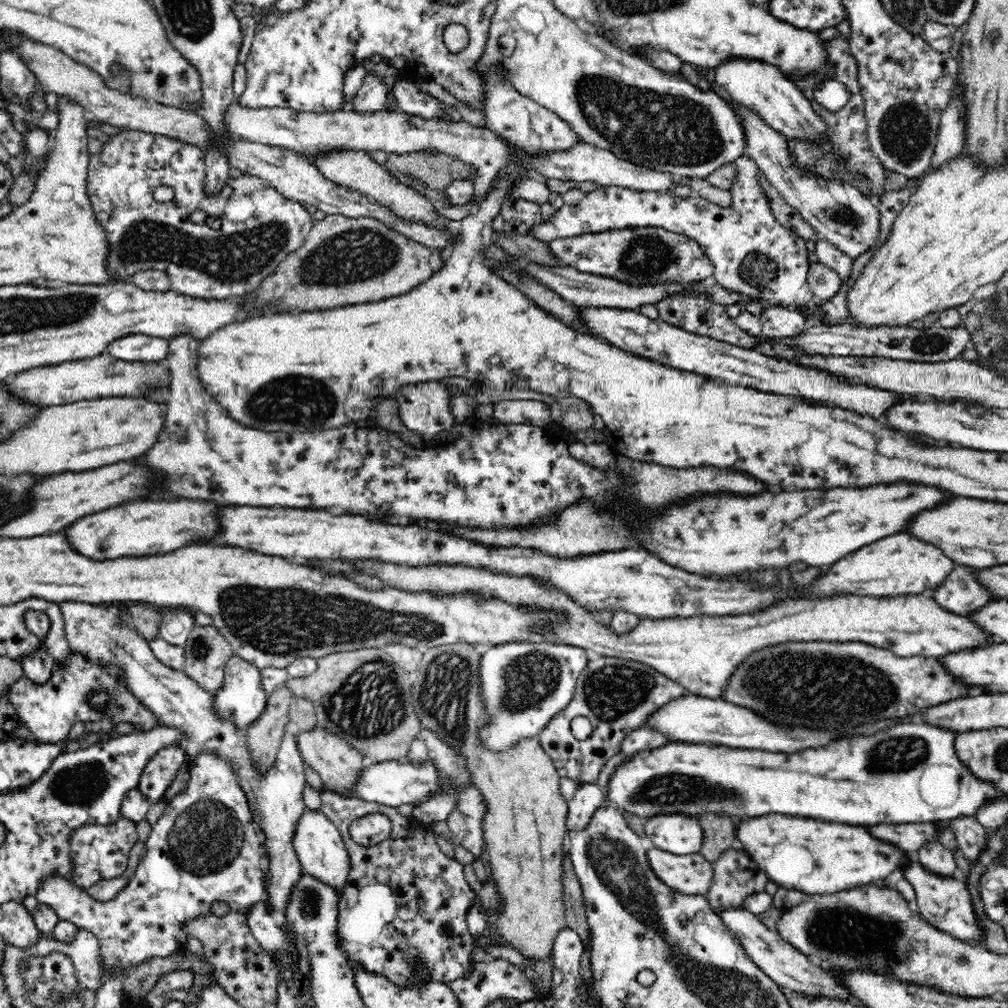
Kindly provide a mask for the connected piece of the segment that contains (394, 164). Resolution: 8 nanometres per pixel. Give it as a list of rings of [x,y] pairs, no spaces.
[[[414,151],[404,154],[387,153],[384,165],[390,172],[401,172],[415,178],[425,188],[444,191],[456,179],[476,183],[476,167],[440,151]]]

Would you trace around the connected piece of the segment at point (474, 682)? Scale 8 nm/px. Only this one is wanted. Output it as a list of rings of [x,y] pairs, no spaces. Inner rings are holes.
[[[446,644],[440,646],[434,646],[434,648],[428,648],[424,658],[422,658],[422,666],[420,666],[420,674],[422,674],[422,682],[420,682],[420,690],[414,686],[414,696],[412,696],[412,702],[414,702],[414,710],[418,712],[420,716],[420,722],[422,722],[422,729],[427,728],[431,730],[436,737],[440,738],[445,744],[449,744],[449,748],[453,748],[457,754],[460,754],[465,759],[465,766],[471,774],[471,783],[474,787],[480,789],[480,793],[486,799],[486,814],[484,814],[484,839],[486,839],[486,851],[488,851],[488,861],[492,861],[490,864],[490,871],[492,871],[492,877],[496,877],[496,888],[499,888],[500,902],[504,905],[504,908],[500,910],[499,920],[499,932],[503,934],[511,944],[513,944],[514,950],[519,952],[529,959],[546,959],[553,958],[553,945],[558,936],[560,930],[564,930],[567,927],[566,923],[566,910],[563,902],[563,888],[562,888],[562,873],[563,873],[563,857],[564,856],[564,844],[566,843],[567,828],[566,821],[569,813],[569,803],[562,793],[560,793],[560,776],[556,770],[555,764],[552,763],[550,755],[542,745],[538,737],[521,738],[518,742],[515,742],[510,748],[503,751],[492,751],[492,749],[486,749],[480,741],[480,735],[478,730],[490,722],[490,715],[485,710],[485,702],[482,701],[482,695],[480,695],[480,672],[478,672],[478,662],[480,662],[480,654],[476,652],[476,646],[474,644]]]

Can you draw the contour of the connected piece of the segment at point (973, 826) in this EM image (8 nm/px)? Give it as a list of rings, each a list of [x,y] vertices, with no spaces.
[[[962,816],[960,819],[950,819],[948,823],[956,837],[957,846],[963,855],[976,864],[980,852],[988,846],[988,831],[974,816]]]

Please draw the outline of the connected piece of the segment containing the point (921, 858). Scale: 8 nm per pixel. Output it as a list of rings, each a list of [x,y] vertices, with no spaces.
[[[930,840],[928,844],[924,844],[916,851],[916,856],[918,856],[917,861],[926,870],[944,878],[957,877],[957,862],[954,854],[938,840]]]

